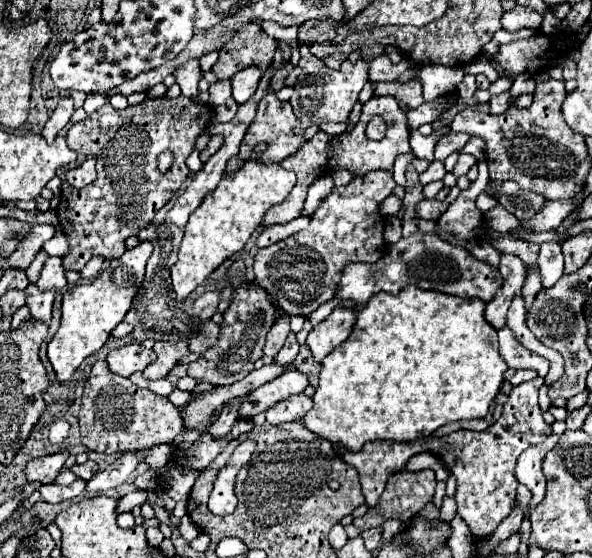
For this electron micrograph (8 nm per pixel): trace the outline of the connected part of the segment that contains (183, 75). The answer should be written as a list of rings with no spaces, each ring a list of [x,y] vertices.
[[[196,58],[180,64],[176,68],[174,76],[176,76],[176,84],[182,90],[182,96],[186,96],[186,98],[196,98],[198,96],[198,82],[200,82],[202,74],[200,74],[200,66],[198,66]]]

